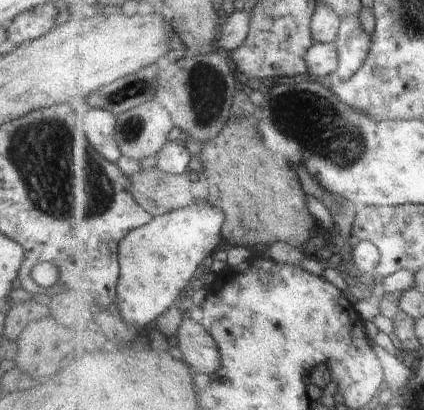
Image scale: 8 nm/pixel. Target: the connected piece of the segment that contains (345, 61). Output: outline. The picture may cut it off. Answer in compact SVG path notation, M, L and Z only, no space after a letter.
M341 17L343 23L340 26L339 37L334 42L339 49L340 67L335 74L335 77L340 77L342 81L348 81L353 78L366 65L371 54L373 39L364 31L358 18Z

